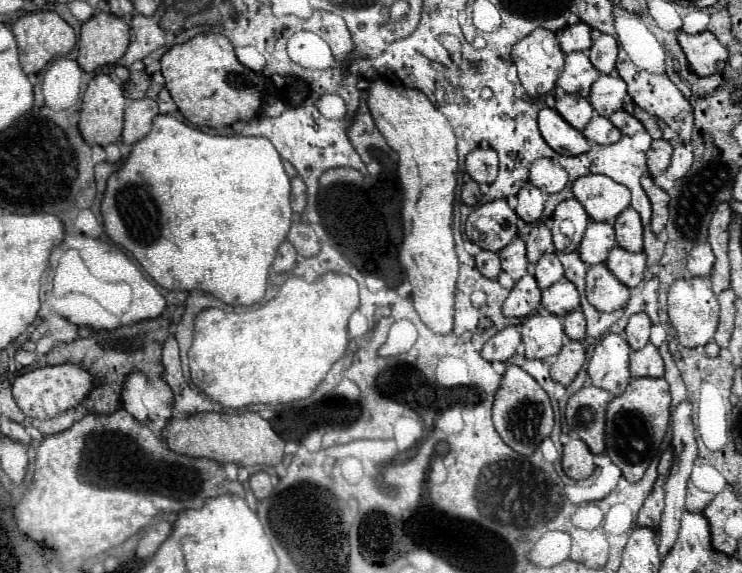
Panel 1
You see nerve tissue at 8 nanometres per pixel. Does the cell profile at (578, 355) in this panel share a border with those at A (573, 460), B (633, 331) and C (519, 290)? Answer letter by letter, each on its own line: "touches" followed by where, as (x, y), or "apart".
A: apart
B: apart
C: apart

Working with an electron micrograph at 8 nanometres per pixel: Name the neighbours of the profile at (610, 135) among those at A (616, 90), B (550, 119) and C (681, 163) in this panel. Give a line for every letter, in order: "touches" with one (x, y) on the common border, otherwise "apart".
A: touches (601, 115)
B: touches (586, 137)
C: apart

